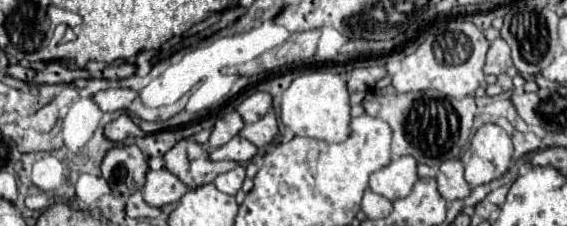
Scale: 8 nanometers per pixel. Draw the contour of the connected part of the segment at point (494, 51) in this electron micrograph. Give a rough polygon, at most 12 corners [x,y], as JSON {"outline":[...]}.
{"outline":[[499,37],[491,43],[485,73],[511,67],[509,45]]}

